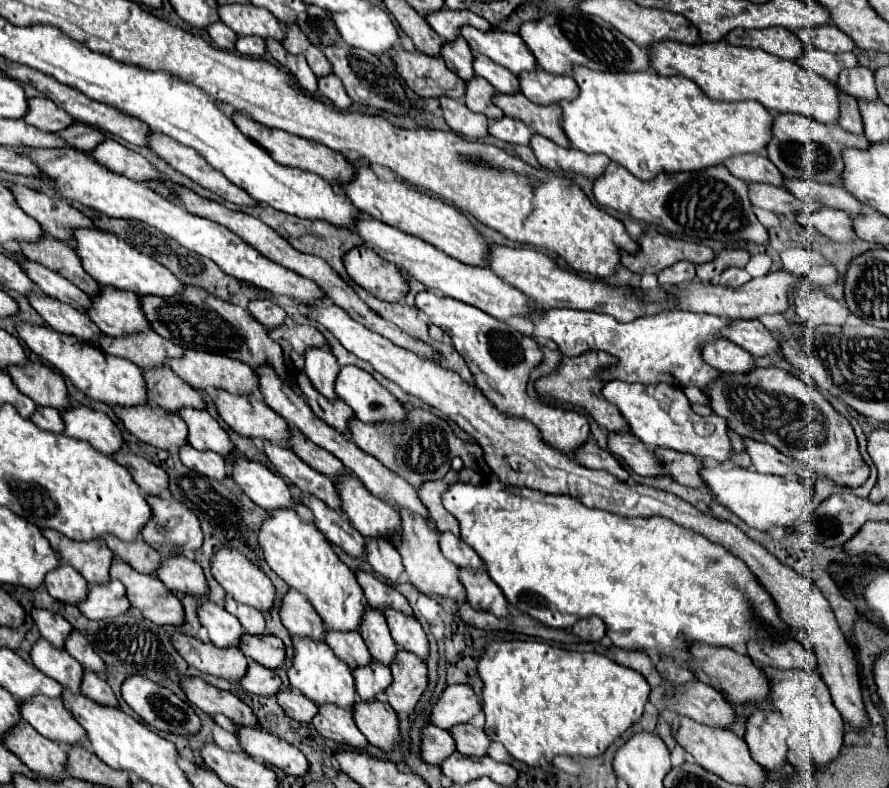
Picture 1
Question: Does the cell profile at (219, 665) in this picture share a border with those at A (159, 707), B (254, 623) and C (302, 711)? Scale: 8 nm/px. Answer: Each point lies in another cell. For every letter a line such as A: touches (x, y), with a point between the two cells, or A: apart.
A: apart
B: apart
C: apart

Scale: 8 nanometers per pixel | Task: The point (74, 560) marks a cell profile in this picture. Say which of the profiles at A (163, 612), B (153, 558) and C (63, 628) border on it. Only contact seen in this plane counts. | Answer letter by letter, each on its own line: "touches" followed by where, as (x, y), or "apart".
A: touches (110, 568)
B: touches (108, 547)
C: apart

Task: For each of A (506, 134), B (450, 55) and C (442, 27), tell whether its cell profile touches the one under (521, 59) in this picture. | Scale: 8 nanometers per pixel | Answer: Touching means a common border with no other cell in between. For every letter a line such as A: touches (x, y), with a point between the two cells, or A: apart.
A: apart
B: touches (467, 44)
C: touches (474, 28)

